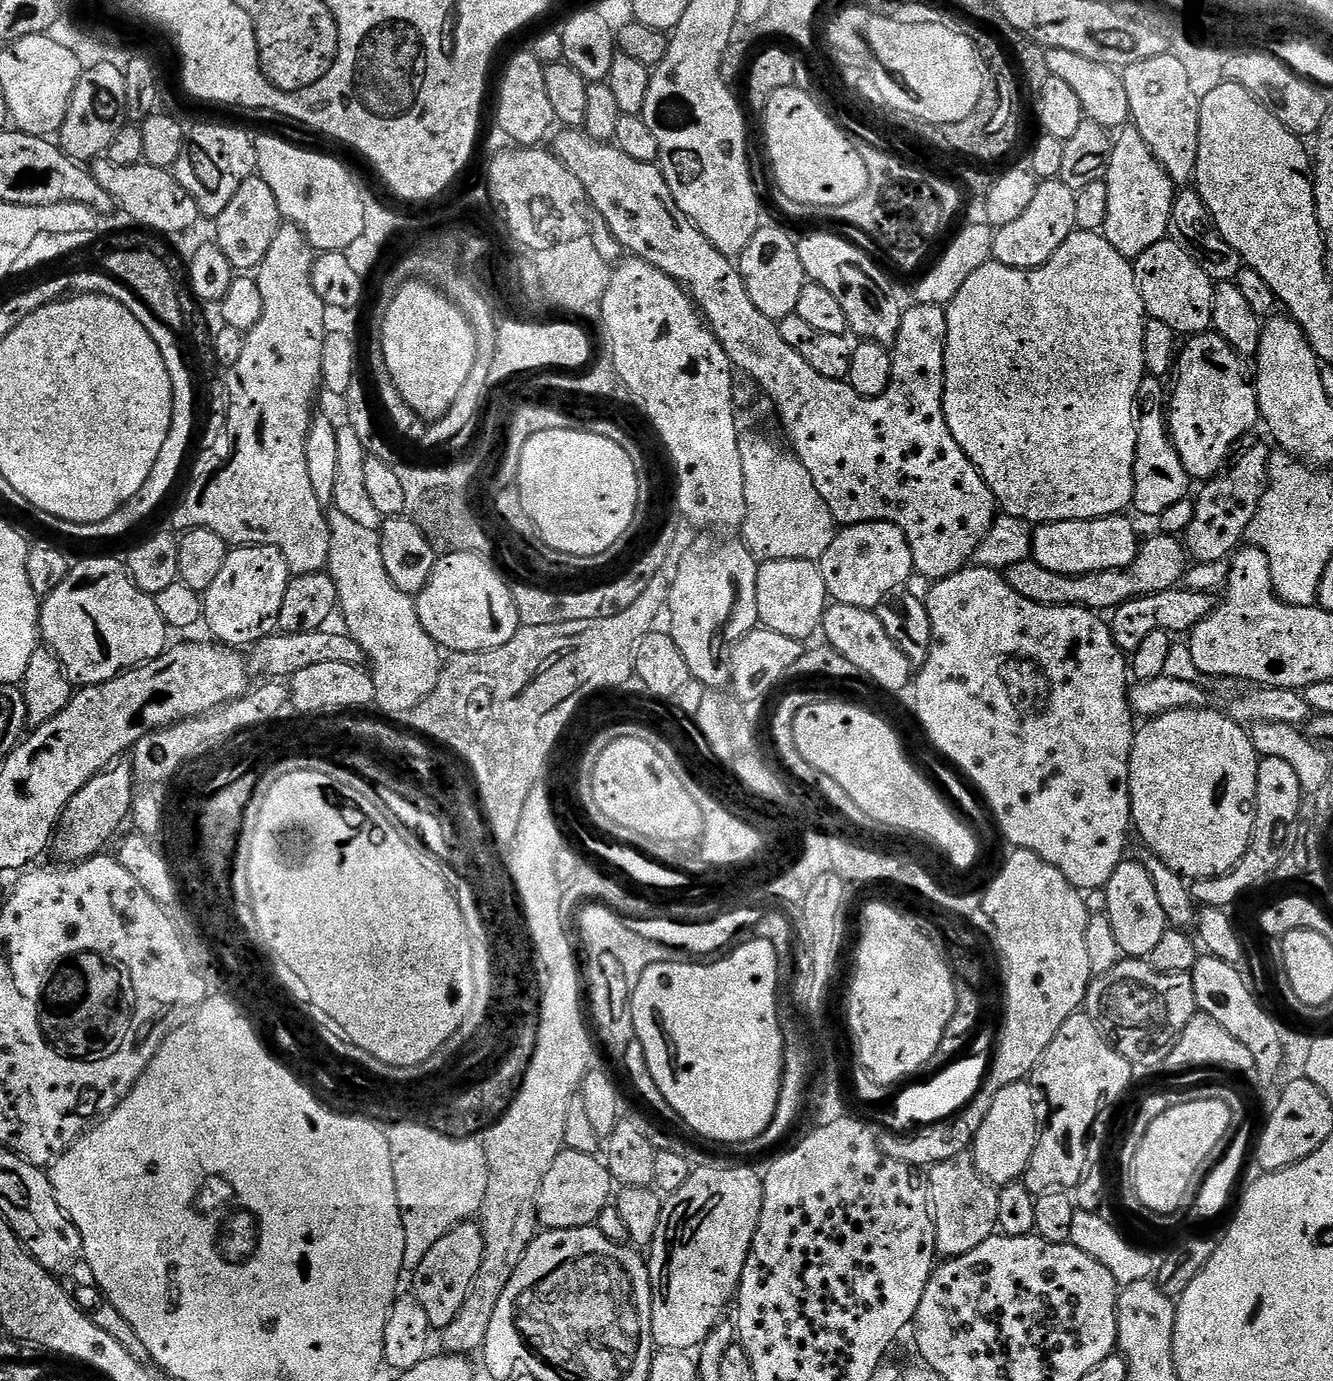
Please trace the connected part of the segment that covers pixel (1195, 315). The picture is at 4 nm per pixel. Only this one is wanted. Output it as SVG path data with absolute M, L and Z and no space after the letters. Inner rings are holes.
M1162 239L1141 256L1135 257L1136 285L1142 294L1144 311L1151 319L1166 322L1170 330L1185 337L1199 336L1212 328L1214 281L1202 274L1202 266L1170 239Z

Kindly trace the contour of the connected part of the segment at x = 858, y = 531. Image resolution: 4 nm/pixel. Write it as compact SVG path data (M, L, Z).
M884 520L841 527L818 563L826 590L835 603L869 610L879 609L879 604L895 588L903 589L914 575L906 534L902 534L898 526Z

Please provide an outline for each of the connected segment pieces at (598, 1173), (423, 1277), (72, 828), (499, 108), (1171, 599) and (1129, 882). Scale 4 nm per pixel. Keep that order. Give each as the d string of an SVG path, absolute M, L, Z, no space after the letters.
M563 1151L546 1174L538 1194L536 1219L545 1229L586 1228L595 1225L614 1196L614 1181L603 1163L590 1154Z
M465 1222L456 1224L434 1246L430 1246L426 1258L416 1267L411 1277L411 1291L422 1302L422 1310L426 1310L426 1318L433 1329L443 1330L454 1322L458 1310L462 1310L462 1302L466 1302L466 1293L470 1291L470 1282L474 1282L474 1274L478 1274L478 1266L482 1266L484 1253L484 1233L479 1223Z
M119 761L92 778L64 808L59 828L53 835L52 852L57 855L55 857L69 864L99 855L124 820L129 819L135 793L136 779L129 761Z
M532 50L520 52L504 68L504 77L500 80L500 101L496 104L496 120L500 128L513 140L516 146L536 146L548 136L552 124L557 123L554 106L546 94L544 65L540 63Z
M1185 586L1168 588L1153 596L1140 596L1136 600L1128 600L1114 609L1110 616L1112 637L1116 645L1126 654L1133 654L1138 650L1152 631L1162 630L1169 634L1176 632L1191 633L1208 615L1212 613L1214 600L1204 592L1191 592Z
M1126 858L1120 863L1118 870L1110 874L1110 882L1104 889L1104 906L1117 944L1125 957L1151 957L1154 946L1162 942L1162 934L1169 931L1170 925L1158 900L1154 879L1139 859Z

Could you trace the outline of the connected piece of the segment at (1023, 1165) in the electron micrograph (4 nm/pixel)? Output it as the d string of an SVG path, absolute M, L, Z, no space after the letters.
M1028 1082L1011 1084L1000 1091L990 1105L990 1114L986 1114L986 1122L982 1122L982 1130L978 1130L976 1140L970 1149L974 1162L991 1184L1003 1186L1017 1183L1024 1171L1030 1166L1036 1142L1042 1131L1042 1116L1036 1113L1036 1096L1032 1093L1033 1085Z

